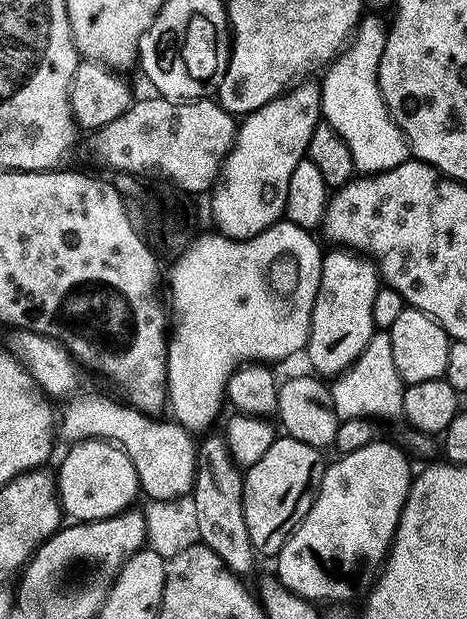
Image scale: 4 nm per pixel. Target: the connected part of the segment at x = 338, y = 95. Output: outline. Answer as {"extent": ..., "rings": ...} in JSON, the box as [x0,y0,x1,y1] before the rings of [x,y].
{"extent":[320,17,410,175],"rings":[[[362,17],[357,23],[356,31],[351,41],[344,47],[335,59],[324,71],[325,79],[320,79],[321,87],[321,117],[329,123],[339,136],[351,148],[351,160],[353,169],[358,175],[382,174],[399,164],[410,161],[409,141],[403,136],[403,132],[395,124],[390,116],[387,104],[381,95],[379,88],[379,64],[385,47],[385,36],[387,33],[386,23],[381,23],[377,18]]]}

